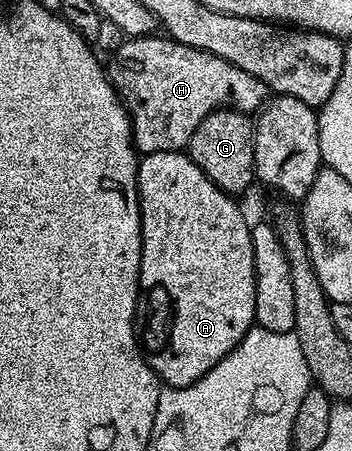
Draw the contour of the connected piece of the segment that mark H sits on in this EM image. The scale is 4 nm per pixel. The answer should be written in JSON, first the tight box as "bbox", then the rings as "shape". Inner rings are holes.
{"bbox":[106,36,270,155],"shape":[[[132,36],[110,54],[106,73],[132,121],[132,144],[141,155],[183,151],[198,124],[216,110],[237,110],[255,115],[270,97],[268,85],[250,72],[214,56],[209,50],[190,48],[167,36]]]}

